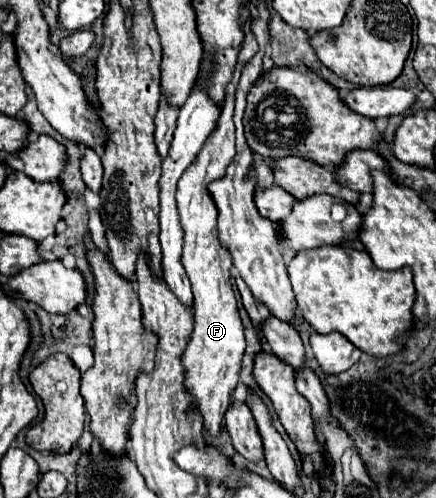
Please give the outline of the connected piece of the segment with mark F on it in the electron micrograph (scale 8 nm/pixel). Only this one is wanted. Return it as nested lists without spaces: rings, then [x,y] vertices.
[[[250,19],[244,25],[244,43],[242,51],[238,55],[238,63],[234,69],[234,77],[226,87],[226,99],[222,107],[222,115],[216,123],[216,129],[208,135],[202,151],[196,155],[194,165],[186,169],[178,181],[178,211],[180,211],[180,221],[184,227],[184,257],[182,263],[186,267],[188,279],[192,283],[194,291],[194,331],[188,341],[188,347],[182,355],[182,365],[186,373],[184,387],[190,397],[196,401],[198,413],[204,417],[204,427],[212,437],[218,437],[222,433],[224,425],[224,411],[230,407],[232,401],[232,391],[238,385],[238,375],[240,375],[240,361],[244,355],[244,329],[240,321],[240,313],[236,307],[236,297],[232,291],[230,283],[230,259],[224,255],[222,245],[220,245],[220,233],[218,233],[218,209],[214,205],[207,186],[212,181],[220,179],[226,175],[226,167],[232,163],[236,155],[236,143],[234,143],[234,91],[238,87],[240,75],[244,65],[256,55],[256,39],[252,33]]]

